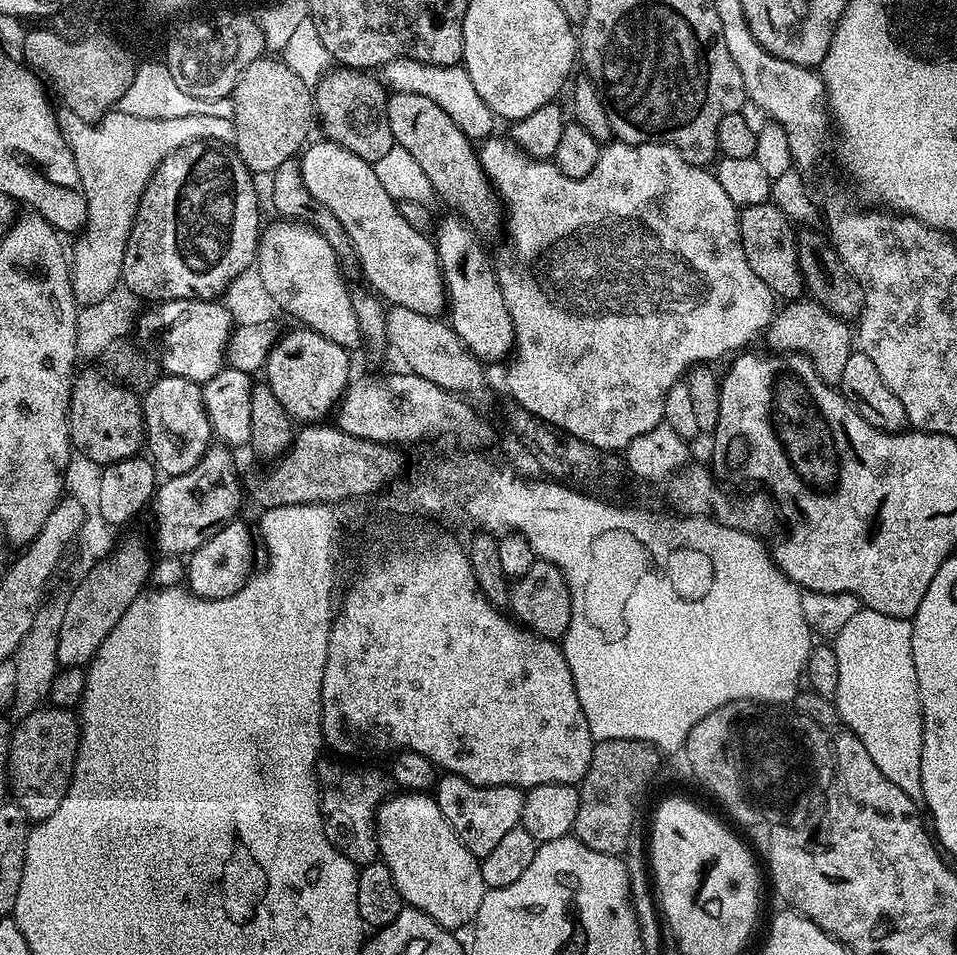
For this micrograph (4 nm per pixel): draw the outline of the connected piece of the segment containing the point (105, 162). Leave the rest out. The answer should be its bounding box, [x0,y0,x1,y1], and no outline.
[56,107,236,305]

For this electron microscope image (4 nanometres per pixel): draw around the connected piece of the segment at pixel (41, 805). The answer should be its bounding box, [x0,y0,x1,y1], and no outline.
[8,706,80,821]

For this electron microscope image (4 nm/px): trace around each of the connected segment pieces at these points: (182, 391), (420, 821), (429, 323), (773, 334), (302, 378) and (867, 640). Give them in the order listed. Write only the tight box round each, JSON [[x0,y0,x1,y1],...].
[[142,375,213,477],[376,791,486,930],[385,306,490,408],[766,298,854,385],[263,326,350,424],[834,607,924,805]]

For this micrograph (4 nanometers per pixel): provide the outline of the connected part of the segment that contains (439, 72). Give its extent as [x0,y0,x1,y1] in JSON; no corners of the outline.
[378,56,498,142]

